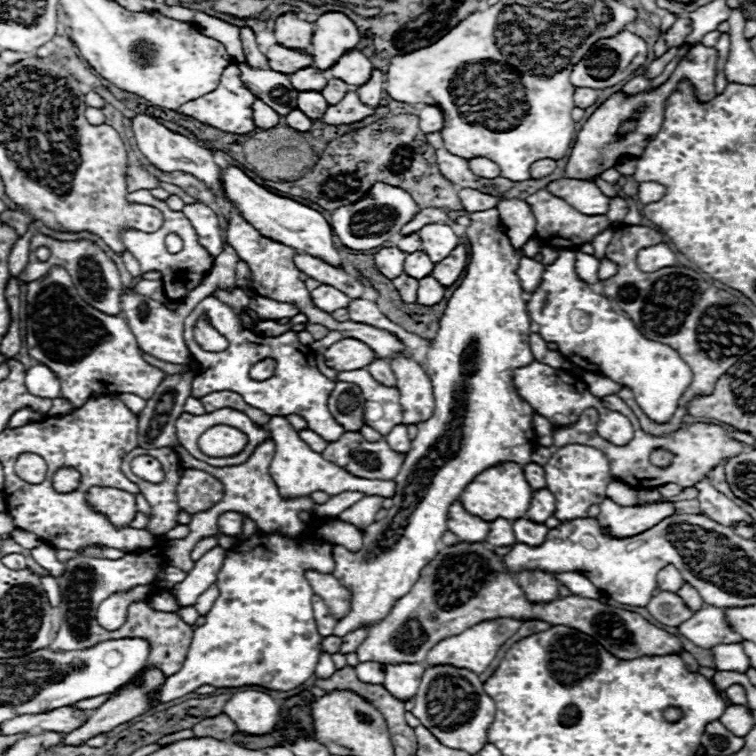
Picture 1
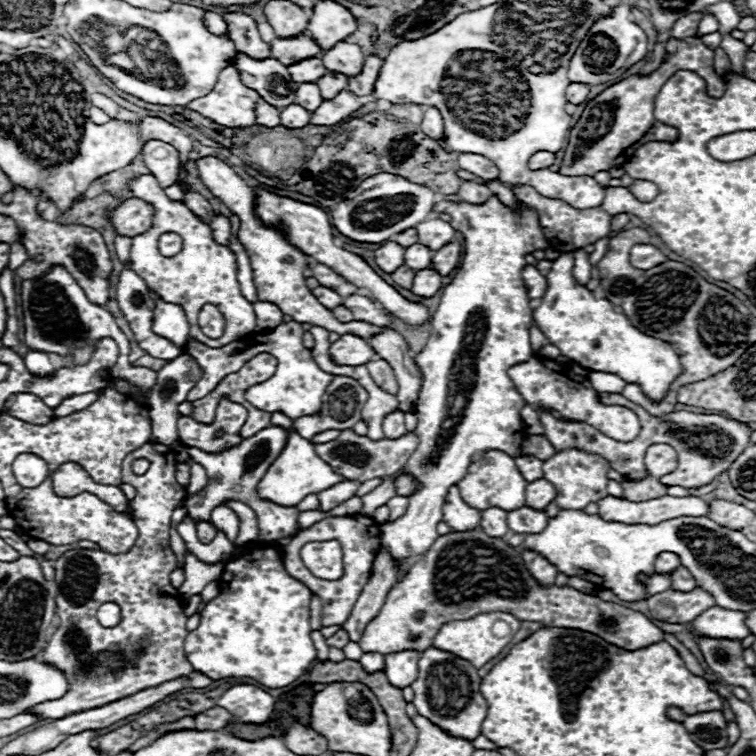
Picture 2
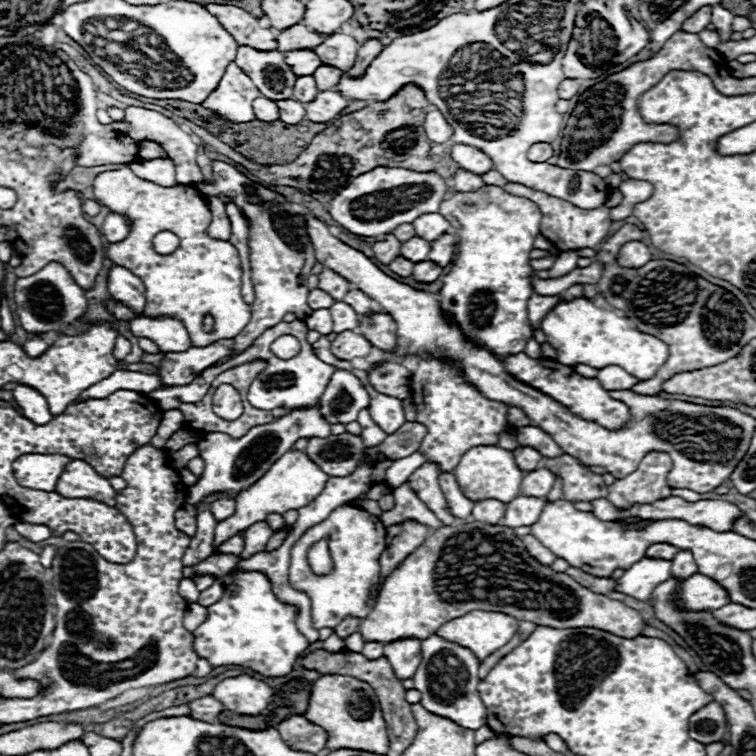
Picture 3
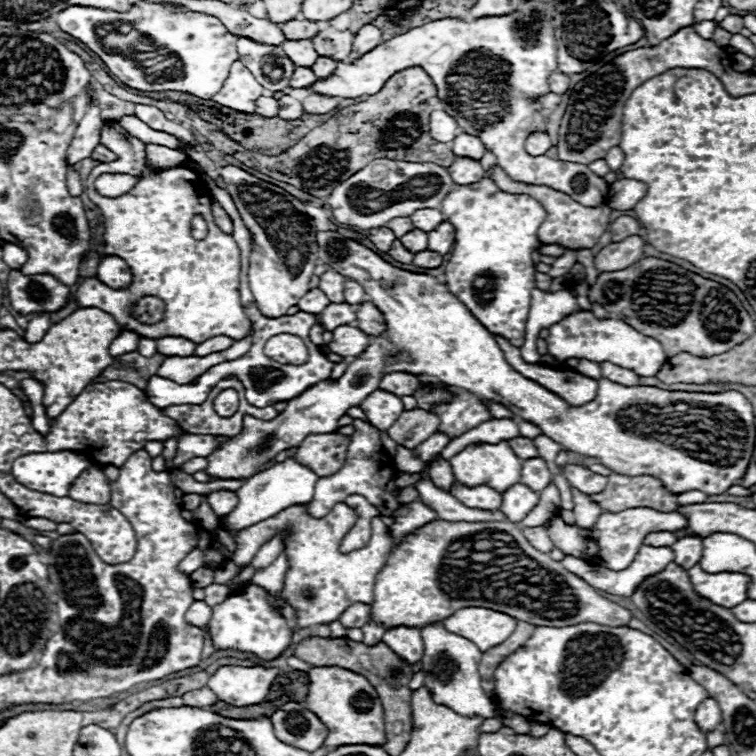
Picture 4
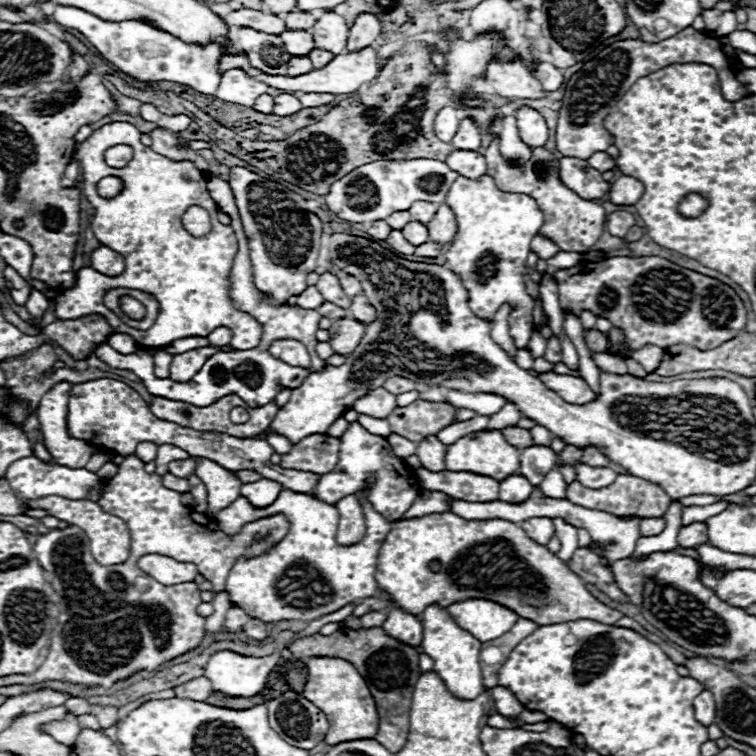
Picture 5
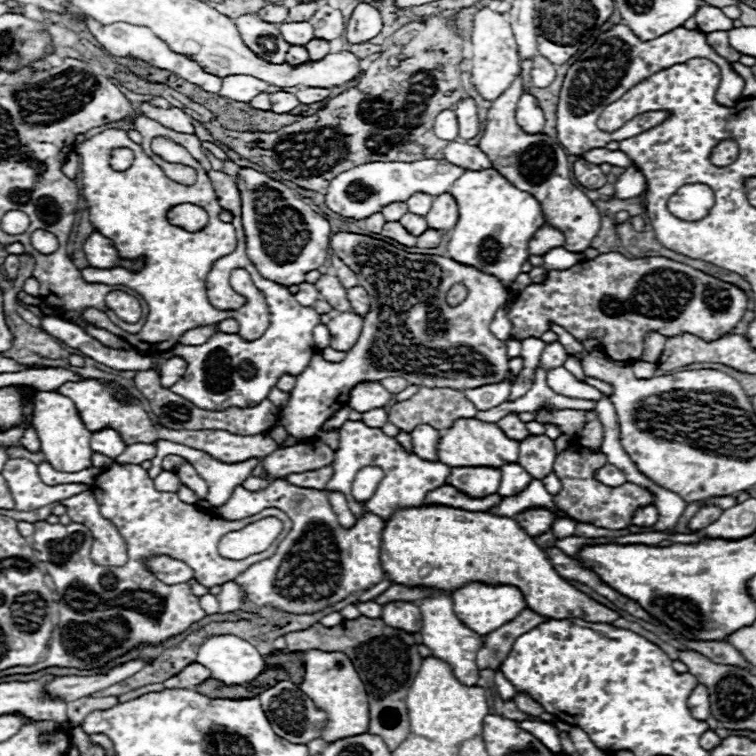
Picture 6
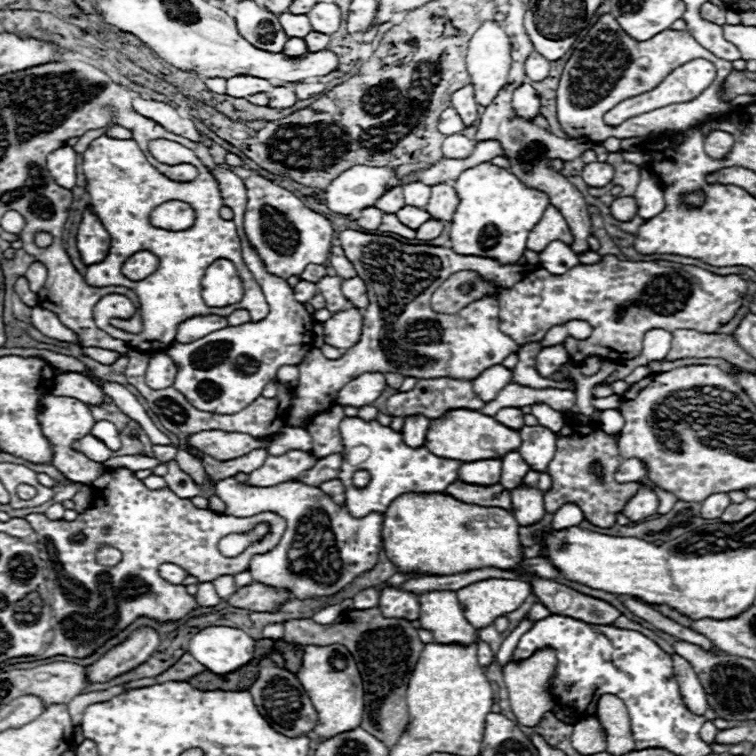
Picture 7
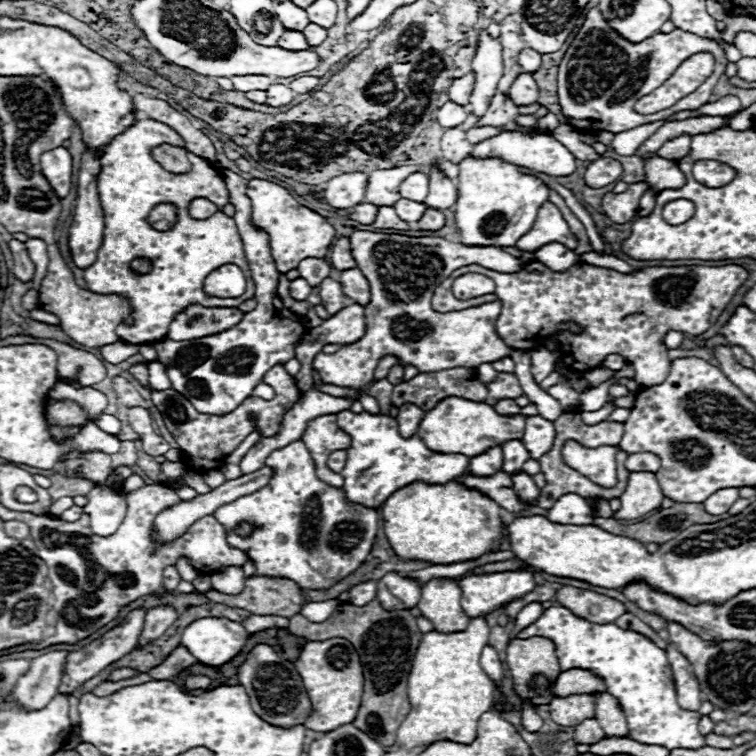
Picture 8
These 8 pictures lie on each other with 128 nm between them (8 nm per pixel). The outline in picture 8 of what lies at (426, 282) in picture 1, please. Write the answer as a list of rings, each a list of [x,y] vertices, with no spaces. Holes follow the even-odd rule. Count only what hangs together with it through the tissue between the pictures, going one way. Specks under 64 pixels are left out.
[[[428,208],[422,216],[420,222],[416,222],[412,228],[414,230],[440,230],[444,226],[444,212]]]

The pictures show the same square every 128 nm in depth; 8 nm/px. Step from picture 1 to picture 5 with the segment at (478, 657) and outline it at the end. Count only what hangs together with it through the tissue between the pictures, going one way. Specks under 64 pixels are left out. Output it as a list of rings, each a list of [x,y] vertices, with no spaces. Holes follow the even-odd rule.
[[[462,600],[448,606],[454,622],[480,642],[506,634],[518,620],[518,614],[490,600]]]

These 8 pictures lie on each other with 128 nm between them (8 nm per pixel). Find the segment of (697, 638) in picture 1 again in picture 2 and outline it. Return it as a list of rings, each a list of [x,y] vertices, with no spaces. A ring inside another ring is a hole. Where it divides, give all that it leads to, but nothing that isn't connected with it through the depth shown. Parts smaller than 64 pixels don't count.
[[[714,606],[706,612],[702,612],[696,620],[692,620],[690,632],[694,636],[714,636],[714,638],[728,638],[728,640],[742,640],[750,634],[750,630],[744,624],[746,614],[738,610],[724,610],[720,606]]]

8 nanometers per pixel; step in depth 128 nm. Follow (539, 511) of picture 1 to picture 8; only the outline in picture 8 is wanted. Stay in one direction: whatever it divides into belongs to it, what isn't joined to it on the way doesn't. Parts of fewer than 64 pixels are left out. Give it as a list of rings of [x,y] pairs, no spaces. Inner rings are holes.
[[[530,416],[526,420],[526,430],[522,436],[522,442],[526,444],[526,450],[530,452],[530,458],[540,460],[554,444],[554,424],[542,416]]]

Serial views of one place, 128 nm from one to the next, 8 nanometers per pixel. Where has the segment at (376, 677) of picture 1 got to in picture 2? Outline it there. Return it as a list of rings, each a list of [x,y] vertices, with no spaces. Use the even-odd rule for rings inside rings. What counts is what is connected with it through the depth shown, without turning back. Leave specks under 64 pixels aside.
[[[378,652],[362,654],[362,658],[358,662],[362,664],[362,668],[366,668],[366,672],[382,672],[384,670],[384,656]]]

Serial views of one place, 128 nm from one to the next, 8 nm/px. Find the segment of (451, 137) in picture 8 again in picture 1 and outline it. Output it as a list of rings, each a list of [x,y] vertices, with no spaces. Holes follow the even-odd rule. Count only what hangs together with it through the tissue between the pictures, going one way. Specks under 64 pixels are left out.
[[[462,188],[460,190],[460,200],[466,212],[482,212],[482,210],[490,210],[498,206],[498,198],[478,192],[474,188]]]

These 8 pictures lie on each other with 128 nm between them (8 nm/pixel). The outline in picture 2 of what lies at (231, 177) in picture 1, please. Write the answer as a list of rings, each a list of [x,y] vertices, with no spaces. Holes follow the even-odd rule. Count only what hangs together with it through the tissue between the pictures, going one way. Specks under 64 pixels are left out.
[[[254,188],[256,198],[254,198],[254,214],[262,220],[262,224],[270,224],[270,228],[280,228],[282,232],[286,232],[286,238],[302,252],[306,252],[308,256],[312,256],[316,262],[322,262],[330,268],[334,268],[334,272],[338,272],[340,276],[344,276],[346,280],[350,280],[352,284],[358,284],[358,288],[366,288],[380,304],[384,304],[386,310],[390,310],[394,316],[398,316],[400,320],[404,320],[406,324],[422,324],[428,318],[428,308],[422,304],[414,304],[408,302],[406,298],[402,298],[390,284],[386,284],[360,256],[352,254],[352,252],[344,252],[342,248],[334,246],[332,242],[332,224],[328,220],[328,214],[312,204],[304,204],[292,198],[284,198],[284,196],[276,196],[270,194],[262,188]]]

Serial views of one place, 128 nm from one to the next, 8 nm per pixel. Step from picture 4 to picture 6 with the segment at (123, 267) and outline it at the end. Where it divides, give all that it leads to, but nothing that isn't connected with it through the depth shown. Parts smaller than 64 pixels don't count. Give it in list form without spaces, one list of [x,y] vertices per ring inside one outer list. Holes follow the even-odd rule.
[[[92,232],[90,238],[84,242],[84,254],[88,258],[90,266],[98,268],[114,268],[122,264],[122,258],[118,256],[116,248],[108,238],[104,238],[100,232]]]

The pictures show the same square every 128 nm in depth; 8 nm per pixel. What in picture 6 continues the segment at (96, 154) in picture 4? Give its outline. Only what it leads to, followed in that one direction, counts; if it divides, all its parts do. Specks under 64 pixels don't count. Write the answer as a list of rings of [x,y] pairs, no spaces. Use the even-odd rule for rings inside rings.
[[[116,148],[116,152],[110,154],[110,164],[114,170],[126,170],[132,160],[134,160],[133,152],[128,148]]]

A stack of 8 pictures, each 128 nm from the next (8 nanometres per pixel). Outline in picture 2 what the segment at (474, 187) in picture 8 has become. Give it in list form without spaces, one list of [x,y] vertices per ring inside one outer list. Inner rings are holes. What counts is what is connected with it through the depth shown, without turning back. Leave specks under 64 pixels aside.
[[[492,196],[482,206],[466,202],[454,204],[444,200],[434,204],[432,212],[452,216],[454,230],[464,234],[464,256],[452,282],[442,290],[440,306],[432,316],[432,334],[428,338],[428,344],[414,358],[424,374],[418,406],[414,408],[414,414],[418,418],[416,432],[420,442],[418,448],[412,452],[410,460],[404,464],[402,474],[414,476],[420,482],[420,488],[408,496],[408,508],[400,518],[396,518],[394,522],[380,524],[380,548],[388,550],[388,554],[398,564],[398,580],[406,576],[414,558],[422,556],[440,536],[436,526],[438,522],[442,522],[442,506],[446,500],[446,492],[450,486],[458,484],[466,476],[468,466],[474,462],[474,456],[480,456],[488,450],[500,450],[510,454],[512,458],[522,456],[522,440],[526,436],[518,434],[524,434],[522,430],[526,424],[520,418],[520,410],[526,406],[526,402],[508,378],[510,366],[526,362],[534,356],[530,346],[532,308],[520,272],[526,264],[526,254],[548,248],[548,240],[538,226],[538,214],[528,206],[522,206],[522,214],[514,214],[496,196]]]

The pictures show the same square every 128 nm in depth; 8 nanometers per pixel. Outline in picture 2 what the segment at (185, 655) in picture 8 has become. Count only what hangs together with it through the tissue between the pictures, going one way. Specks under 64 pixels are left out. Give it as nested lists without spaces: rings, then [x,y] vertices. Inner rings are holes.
[[[216,706],[216,708],[210,708],[210,710],[196,716],[196,730],[222,730],[232,720],[234,718],[230,716],[228,710]]]

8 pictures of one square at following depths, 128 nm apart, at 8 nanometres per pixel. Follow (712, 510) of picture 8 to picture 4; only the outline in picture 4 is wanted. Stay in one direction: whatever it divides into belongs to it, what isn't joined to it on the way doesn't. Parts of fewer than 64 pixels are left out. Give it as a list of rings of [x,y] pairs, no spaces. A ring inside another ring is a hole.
[[[688,536],[688,538],[680,538],[676,540],[674,548],[674,562],[682,564],[682,568],[692,568],[694,564],[698,564],[698,560],[702,558],[702,542],[698,536]]]

